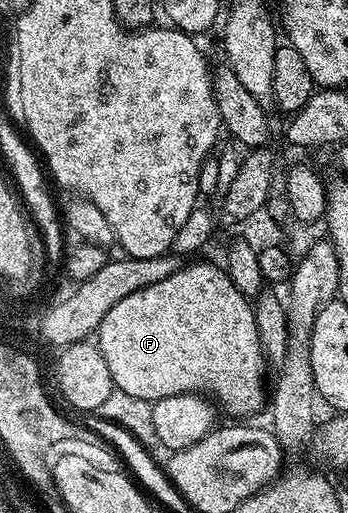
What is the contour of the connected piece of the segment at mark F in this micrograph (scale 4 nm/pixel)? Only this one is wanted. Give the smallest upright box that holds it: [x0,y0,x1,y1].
[97,261,269,419]

